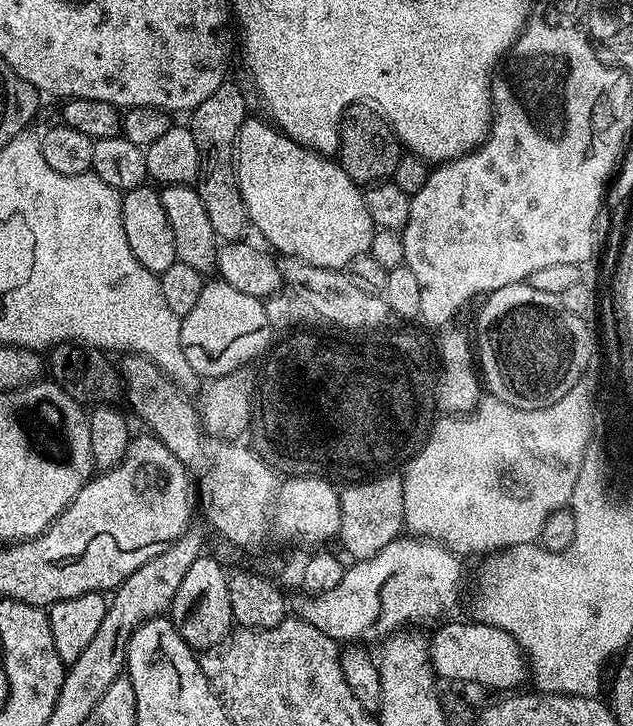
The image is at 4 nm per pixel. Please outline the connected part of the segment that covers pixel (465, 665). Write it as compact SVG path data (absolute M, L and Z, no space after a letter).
M456 620L453 624L448 623L441 623L435 629L437 632L428 640L426 656L430 661L431 671L439 679L441 676L444 680L457 680L461 685L474 682L485 690L492 688L516 690L527 676L529 679L530 661L518 641L506 630L483 622L463 624L462 621Z

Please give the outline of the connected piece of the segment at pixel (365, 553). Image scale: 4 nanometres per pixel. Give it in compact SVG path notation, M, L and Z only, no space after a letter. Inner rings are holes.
M385 474L366 480L362 484L350 484L339 489L340 531L338 540L344 543L353 561L365 560L382 546L390 546L405 531L404 482L399 475Z

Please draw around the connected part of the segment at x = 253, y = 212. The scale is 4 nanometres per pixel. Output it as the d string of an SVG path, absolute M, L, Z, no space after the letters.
M252 118L245 119L240 132L236 135L236 184L240 188L240 193L244 199L251 227L253 229L257 228L277 248L277 253L280 256L293 256L323 268L347 269L350 258L358 258L358 254L367 252L372 241L374 225L370 214L366 210L363 191L358 187L356 181L352 180L340 169L339 163L335 159L319 152L313 152L310 148L302 147L296 140L291 140L289 136L285 136L283 132L273 127L271 123L268 124L263 124L260 120L252 120Z

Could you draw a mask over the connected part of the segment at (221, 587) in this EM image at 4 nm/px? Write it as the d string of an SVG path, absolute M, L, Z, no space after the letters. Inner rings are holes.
M201 554L196 557L194 566L186 570L186 578L182 578L182 586L178 586L178 594L174 594L172 599L170 619L180 637L193 650L215 648L233 631L228 576L220 569L220 564L214 557Z

